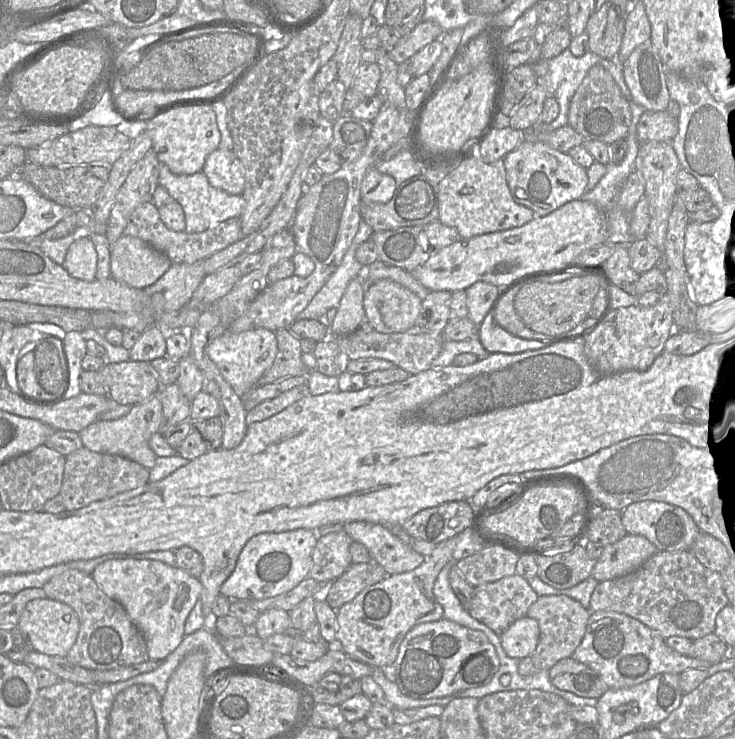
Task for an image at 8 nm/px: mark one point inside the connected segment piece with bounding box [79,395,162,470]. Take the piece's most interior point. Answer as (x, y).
(128, 437)

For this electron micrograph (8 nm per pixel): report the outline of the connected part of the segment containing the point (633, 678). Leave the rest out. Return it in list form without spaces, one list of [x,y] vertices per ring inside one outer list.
[[[612,610],[591,612],[585,635],[572,657],[595,670],[609,689],[632,687],[661,673],[681,674],[687,669],[707,670],[712,665],[676,652],[666,644],[665,638],[641,621]]]

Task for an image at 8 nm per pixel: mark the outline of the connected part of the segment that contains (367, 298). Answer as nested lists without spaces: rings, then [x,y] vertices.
[[[382,279],[366,286],[363,307],[375,331],[399,333],[416,325],[422,300],[402,285]]]

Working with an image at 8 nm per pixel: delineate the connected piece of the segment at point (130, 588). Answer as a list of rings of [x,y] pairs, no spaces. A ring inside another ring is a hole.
[[[137,559],[107,560],[89,575],[106,596],[122,605],[129,619],[141,631],[150,660],[163,661],[179,646],[185,637],[185,621],[202,592],[198,578],[161,561]]]

